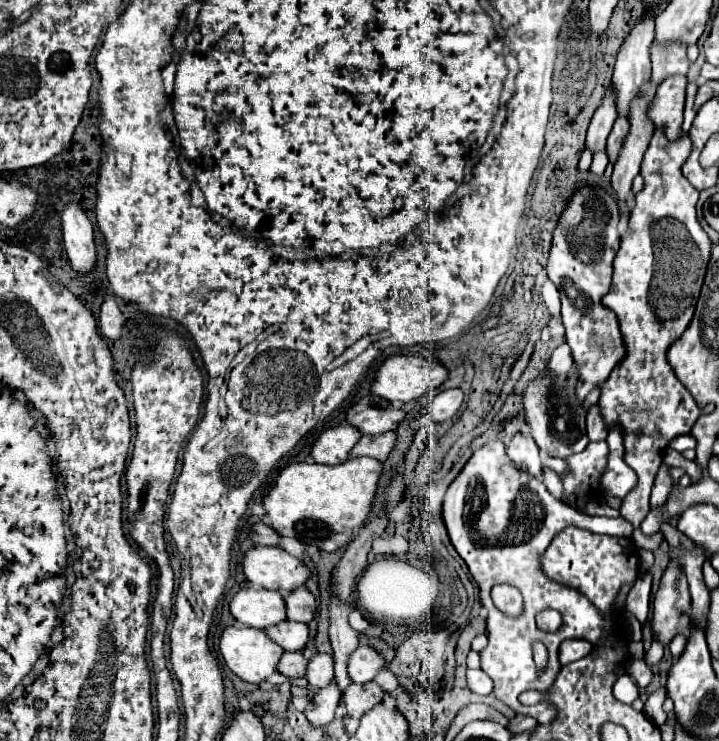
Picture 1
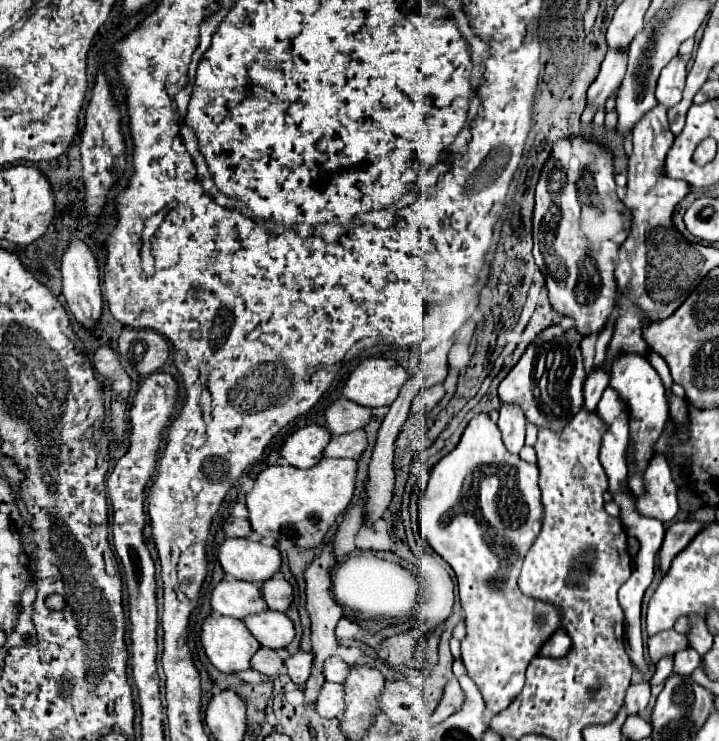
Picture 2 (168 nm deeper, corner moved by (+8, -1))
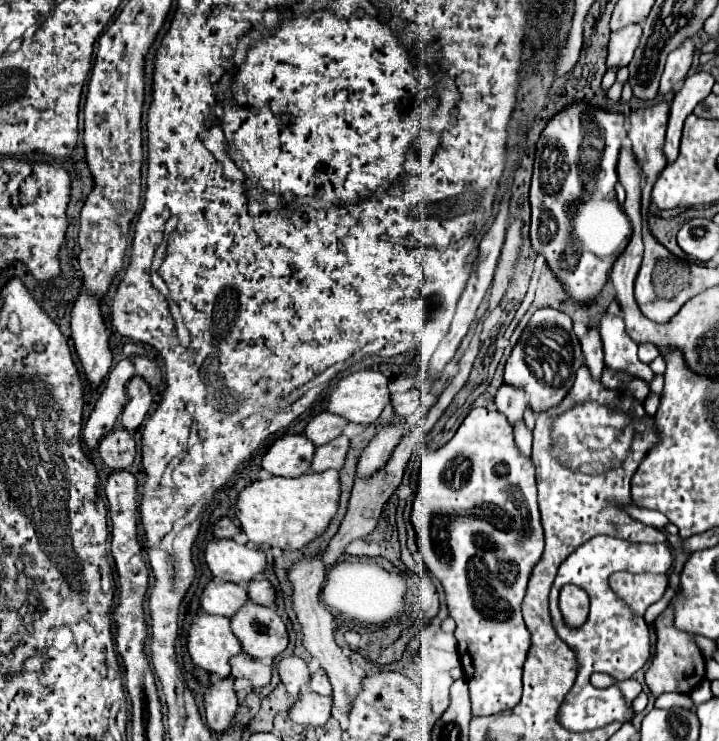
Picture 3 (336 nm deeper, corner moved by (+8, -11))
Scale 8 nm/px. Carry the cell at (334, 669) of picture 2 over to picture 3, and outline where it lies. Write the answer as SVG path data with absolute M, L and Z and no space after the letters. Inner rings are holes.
M318 669L316 673L312 673L312 677L308 681L308 689L312 689L318 695L332 695L330 681L326 679L326 673L322 669Z

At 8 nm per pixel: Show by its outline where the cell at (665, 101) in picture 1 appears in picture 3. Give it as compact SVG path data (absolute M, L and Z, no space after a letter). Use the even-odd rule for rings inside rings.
M684 39L670 55L668 55L668 61L666 61L666 69L662 73L662 83L660 83L660 93L666 95L674 89L674 85L678 81L682 81L692 65L692 59L694 59L694 51L696 51L696 45L692 39Z

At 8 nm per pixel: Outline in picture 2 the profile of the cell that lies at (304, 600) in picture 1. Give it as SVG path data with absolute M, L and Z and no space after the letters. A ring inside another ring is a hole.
M278 573L278 575L274 575L274 579L262 583L260 589L262 589L264 601L268 603L268 607L270 607L272 611L282 611L282 613L284 613L284 611L290 607L292 599L294 599L294 589L292 589L292 585L284 579L282 573Z

